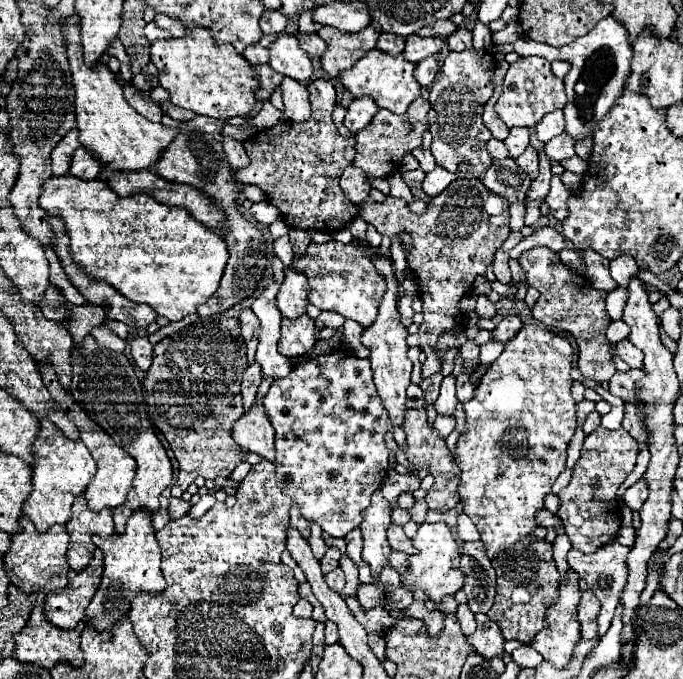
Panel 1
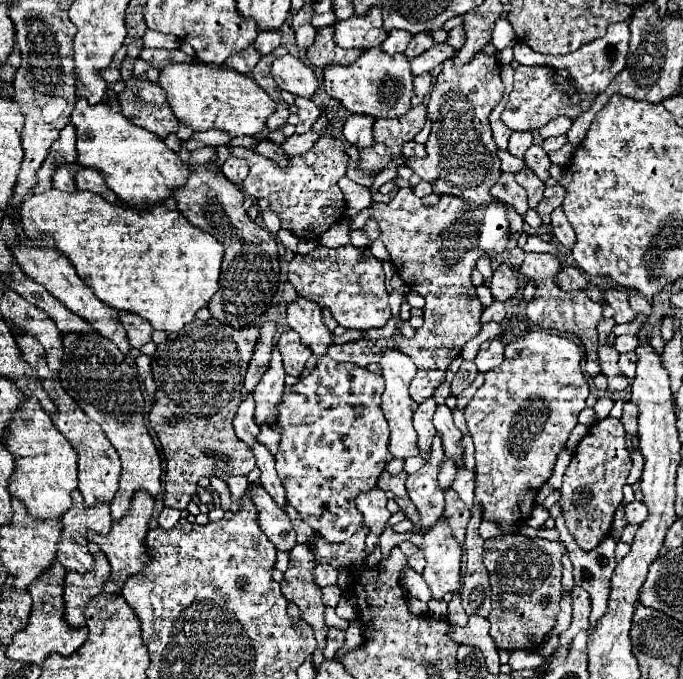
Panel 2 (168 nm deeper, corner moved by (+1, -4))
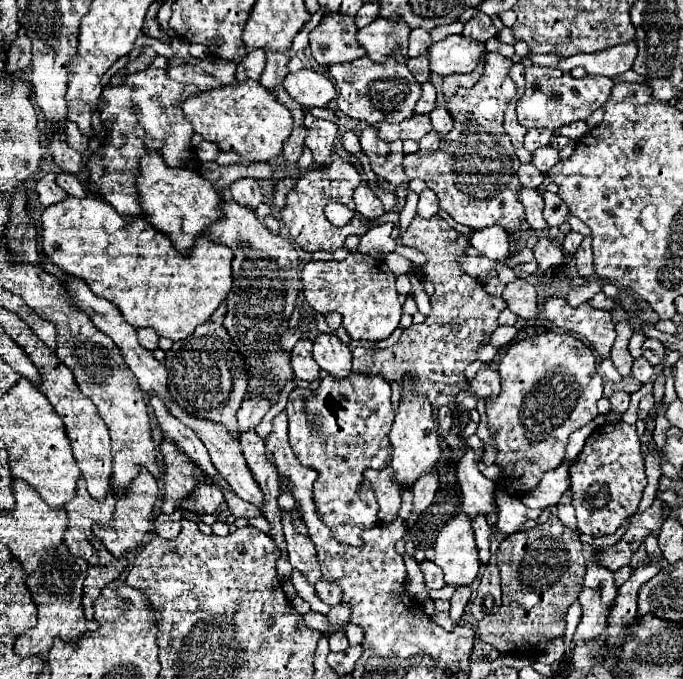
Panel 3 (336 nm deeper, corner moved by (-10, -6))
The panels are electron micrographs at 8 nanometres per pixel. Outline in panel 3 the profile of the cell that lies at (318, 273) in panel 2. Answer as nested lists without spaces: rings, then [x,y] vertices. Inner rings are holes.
[[[361,252],[349,254],[341,262],[307,262],[301,272],[303,296],[321,314],[339,312],[351,340],[383,340],[399,328],[401,302],[395,290],[395,274],[381,258]]]

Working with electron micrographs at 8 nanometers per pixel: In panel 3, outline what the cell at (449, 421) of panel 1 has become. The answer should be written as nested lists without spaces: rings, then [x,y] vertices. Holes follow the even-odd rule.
[[[459,512],[439,532],[435,540],[435,564],[445,574],[445,582],[459,588],[469,586],[477,576],[477,548],[467,514]]]

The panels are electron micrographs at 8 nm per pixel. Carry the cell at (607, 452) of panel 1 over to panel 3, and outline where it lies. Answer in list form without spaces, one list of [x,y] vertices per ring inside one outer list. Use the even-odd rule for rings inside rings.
[[[607,422],[597,426],[587,438],[581,454],[571,466],[571,494],[577,512],[577,530],[593,538],[615,534],[619,524],[635,514],[643,488],[647,486],[643,460],[639,456],[641,442],[635,426],[625,422]]]

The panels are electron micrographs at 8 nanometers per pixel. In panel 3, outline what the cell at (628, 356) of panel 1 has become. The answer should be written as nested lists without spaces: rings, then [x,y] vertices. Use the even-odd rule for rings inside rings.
[[[639,356],[639,358],[633,362],[633,378],[639,380],[641,384],[647,384],[647,382],[651,382],[653,376],[655,376],[655,366],[651,366],[651,364],[647,362],[647,358]]]

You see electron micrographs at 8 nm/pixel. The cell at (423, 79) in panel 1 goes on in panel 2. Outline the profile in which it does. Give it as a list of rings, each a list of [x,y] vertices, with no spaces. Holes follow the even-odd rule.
[[[430,74],[414,76],[414,96],[412,96],[412,106],[422,104],[424,96],[426,96],[428,90],[430,90],[430,84],[432,84],[432,76],[430,76]]]

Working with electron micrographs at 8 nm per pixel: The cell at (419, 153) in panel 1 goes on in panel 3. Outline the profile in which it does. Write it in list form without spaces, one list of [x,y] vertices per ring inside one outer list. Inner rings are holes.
[[[429,132],[427,136],[423,136],[421,140],[419,140],[419,148],[421,150],[429,150],[429,152],[435,152],[437,148],[439,148],[439,136],[437,136],[437,132]]]

